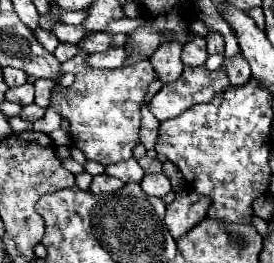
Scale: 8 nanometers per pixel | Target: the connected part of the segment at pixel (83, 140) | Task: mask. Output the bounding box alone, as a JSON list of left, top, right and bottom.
[51,53,155,165]

